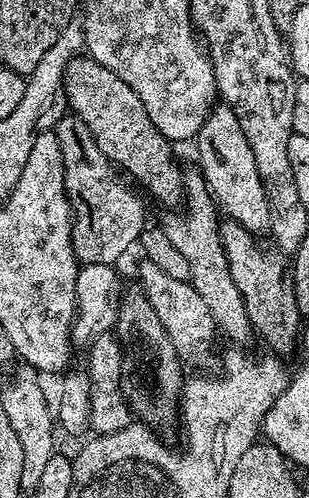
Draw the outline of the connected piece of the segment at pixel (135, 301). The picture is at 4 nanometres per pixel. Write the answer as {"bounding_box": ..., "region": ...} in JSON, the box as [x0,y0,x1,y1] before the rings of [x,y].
{"bounding_box":[113,292,185,432],"region":[[[142,292],[122,295],[119,316],[115,319],[113,333],[129,355],[123,359],[123,396],[131,407],[132,415],[142,425],[150,426],[156,432],[173,429],[175,421],[178,423],[181,418],[181,395],[185,385],[183,366],[179,363],[181,354],[171,343],[171,337],[165,332],[161,320],[157,318],[157,312],[151,307],[151,301],[146,295]]]}

